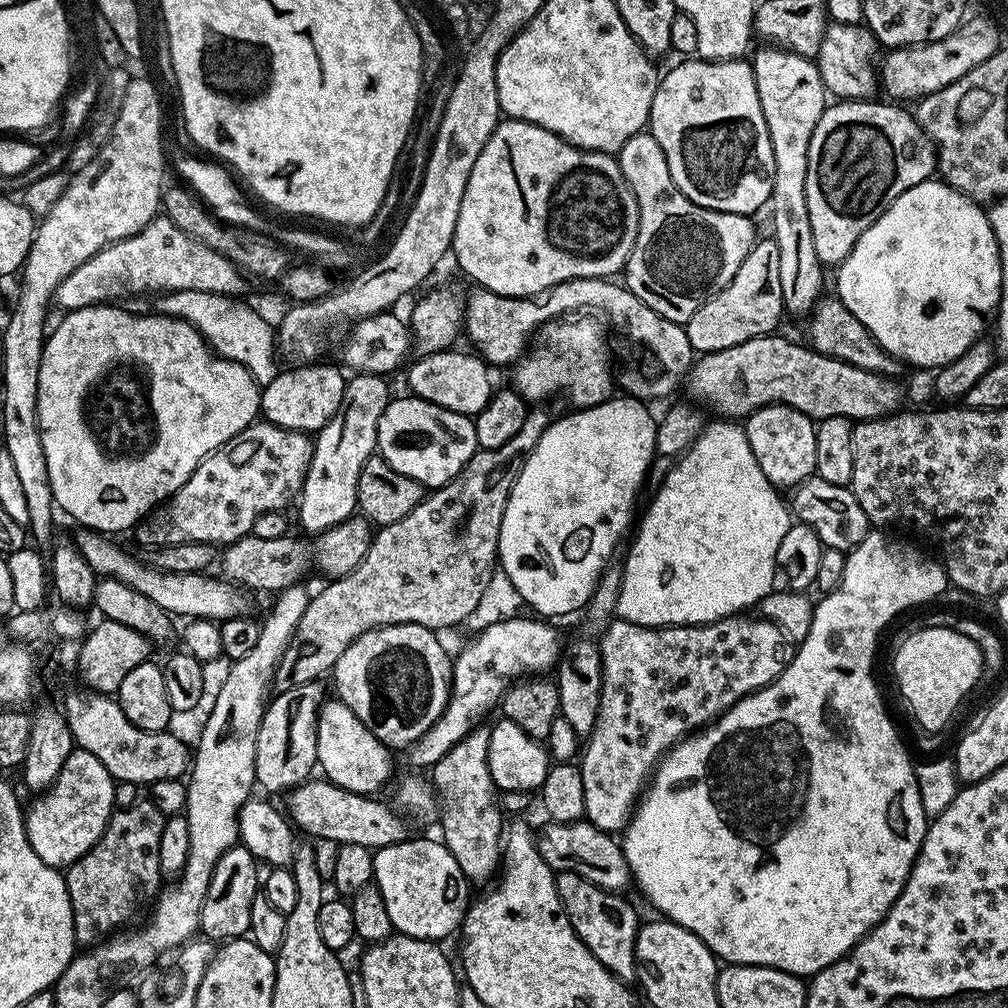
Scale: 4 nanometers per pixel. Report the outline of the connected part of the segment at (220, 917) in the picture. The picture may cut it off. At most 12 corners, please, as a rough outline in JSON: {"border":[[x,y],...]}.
{"border":[[226,850],[202,902],[199,931],[243,937],[262,880],[250,850]]}

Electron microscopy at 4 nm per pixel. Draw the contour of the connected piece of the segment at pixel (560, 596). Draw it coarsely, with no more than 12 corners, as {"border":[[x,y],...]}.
{"border":[[627,394],[553,419],[498,564],[544,618],[585,607],[656,459]]}

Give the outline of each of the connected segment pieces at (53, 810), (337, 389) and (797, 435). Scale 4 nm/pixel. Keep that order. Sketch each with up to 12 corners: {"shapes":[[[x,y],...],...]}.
{"shapes":[[[83,750],[27,805],[34,854],[67,870],[106,830],[117,781]],[[339,367],[277,371],[260,393],[263,419],[315,434],[344,400]],[[767,404],[742,427],[762,474],[791,490],[815,473],[816,424]]]}

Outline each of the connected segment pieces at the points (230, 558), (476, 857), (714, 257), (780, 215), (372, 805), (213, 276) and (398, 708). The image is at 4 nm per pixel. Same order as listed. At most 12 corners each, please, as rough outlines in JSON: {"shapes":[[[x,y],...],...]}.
{"shapes":[[[353,514],[312,548],[292,534],[243,536],[218,556],[219,575],[256,592],[350,574],[374,528]],[[477,726],[430,769],[442,843],[473,885],[502,864],[506,816]],[[651,131],[618,153],[638,202],[626,286],[688,319],[738,274],[752,216],[678,190]],[[760,46],[751,61],[774,150],[771,239],[784,311],[824,288],[806,166],[826,107],[815,59]],[[327,778],[287,793],[316,840],[385,848],[409,839],[391,803]],[[163,214],[56,288],[65,313],[131,292],[239,297],[245,273]],[[387,624],[338,658],[335,695],[407,749],[452,693],[435,631]]]}

